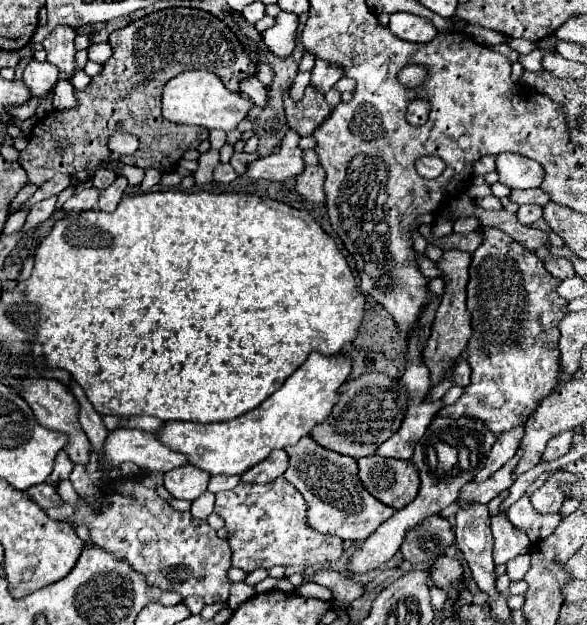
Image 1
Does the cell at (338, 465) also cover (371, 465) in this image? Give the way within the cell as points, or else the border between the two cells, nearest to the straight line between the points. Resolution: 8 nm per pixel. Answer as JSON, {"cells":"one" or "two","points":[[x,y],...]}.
{"cells":"two","points":[[357,459],[358,476],[364,488],[374,498],[380,500],[382,504],[391,506],[397,511]]}

